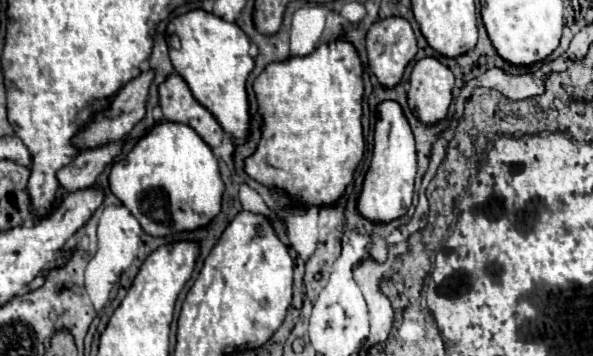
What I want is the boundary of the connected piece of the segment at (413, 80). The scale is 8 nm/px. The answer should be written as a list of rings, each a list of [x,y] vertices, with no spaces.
[[[422,58],[416,62],[410,76],[408,106],[424,126],[434,126],[448,116],[452,102],[454,76],[436,58]]]

